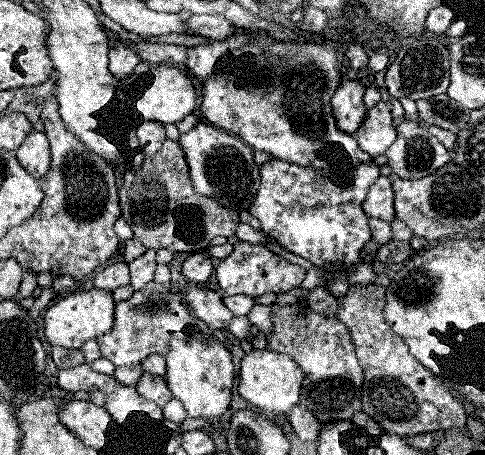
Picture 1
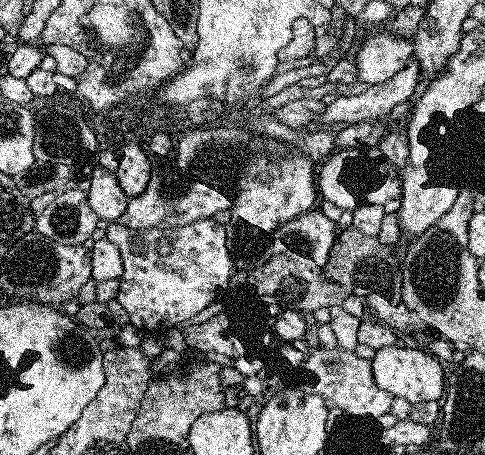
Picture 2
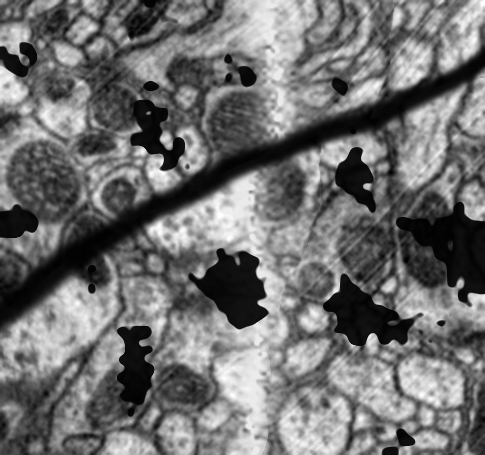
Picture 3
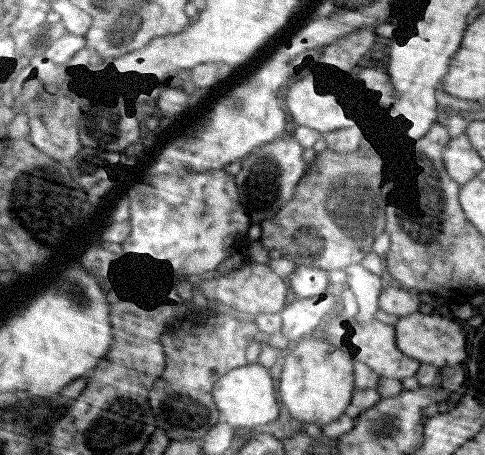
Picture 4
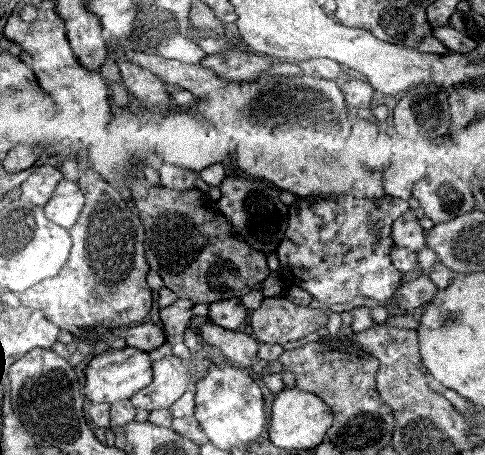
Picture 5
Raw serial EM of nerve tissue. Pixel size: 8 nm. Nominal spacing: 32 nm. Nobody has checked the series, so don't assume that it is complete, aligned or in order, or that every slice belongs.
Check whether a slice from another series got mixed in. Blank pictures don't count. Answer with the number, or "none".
none

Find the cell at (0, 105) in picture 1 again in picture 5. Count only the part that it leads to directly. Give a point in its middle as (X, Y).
(20, 159)

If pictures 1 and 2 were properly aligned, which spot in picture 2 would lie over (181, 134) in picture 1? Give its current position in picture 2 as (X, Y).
(337, 219)

